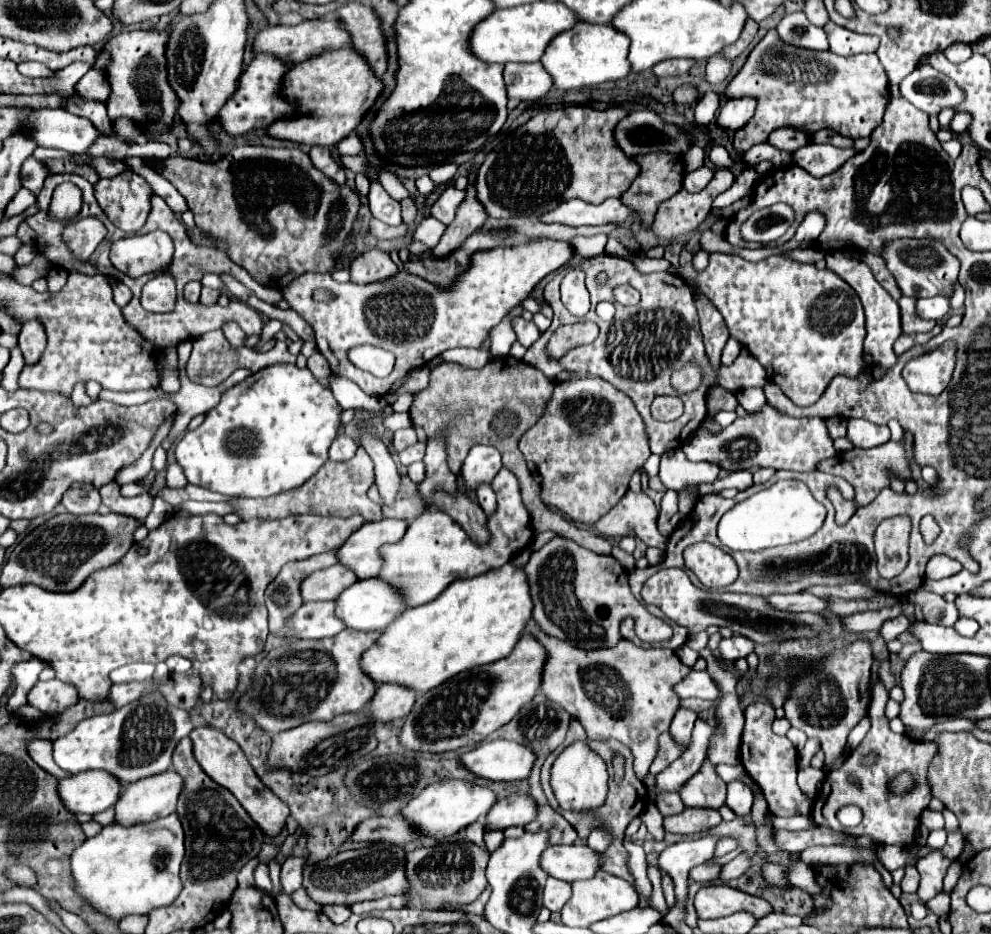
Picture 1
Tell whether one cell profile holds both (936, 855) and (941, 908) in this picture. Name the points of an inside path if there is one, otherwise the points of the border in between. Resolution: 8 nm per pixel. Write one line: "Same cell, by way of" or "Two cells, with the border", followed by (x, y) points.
Two cells, with the border (924, 903), (932, 901), (933, 898), (936, 897), (936, 895), (943, 891)

